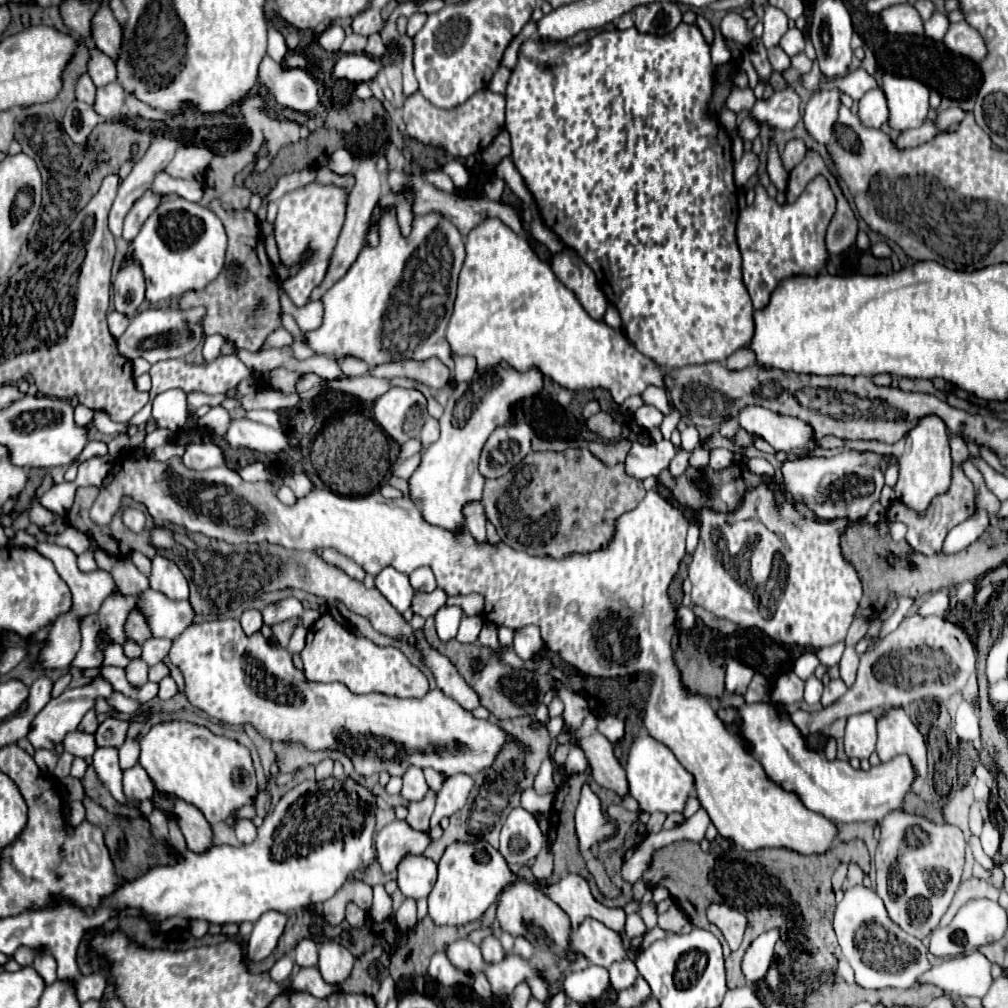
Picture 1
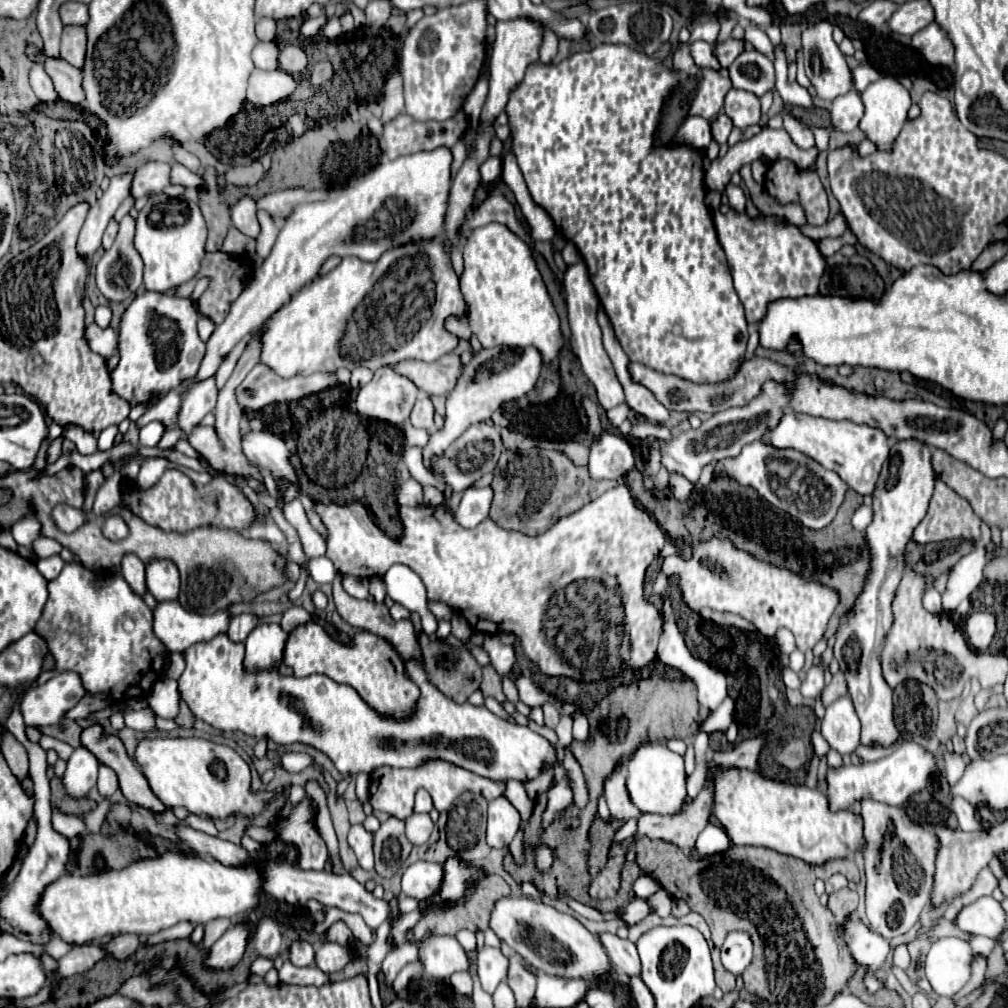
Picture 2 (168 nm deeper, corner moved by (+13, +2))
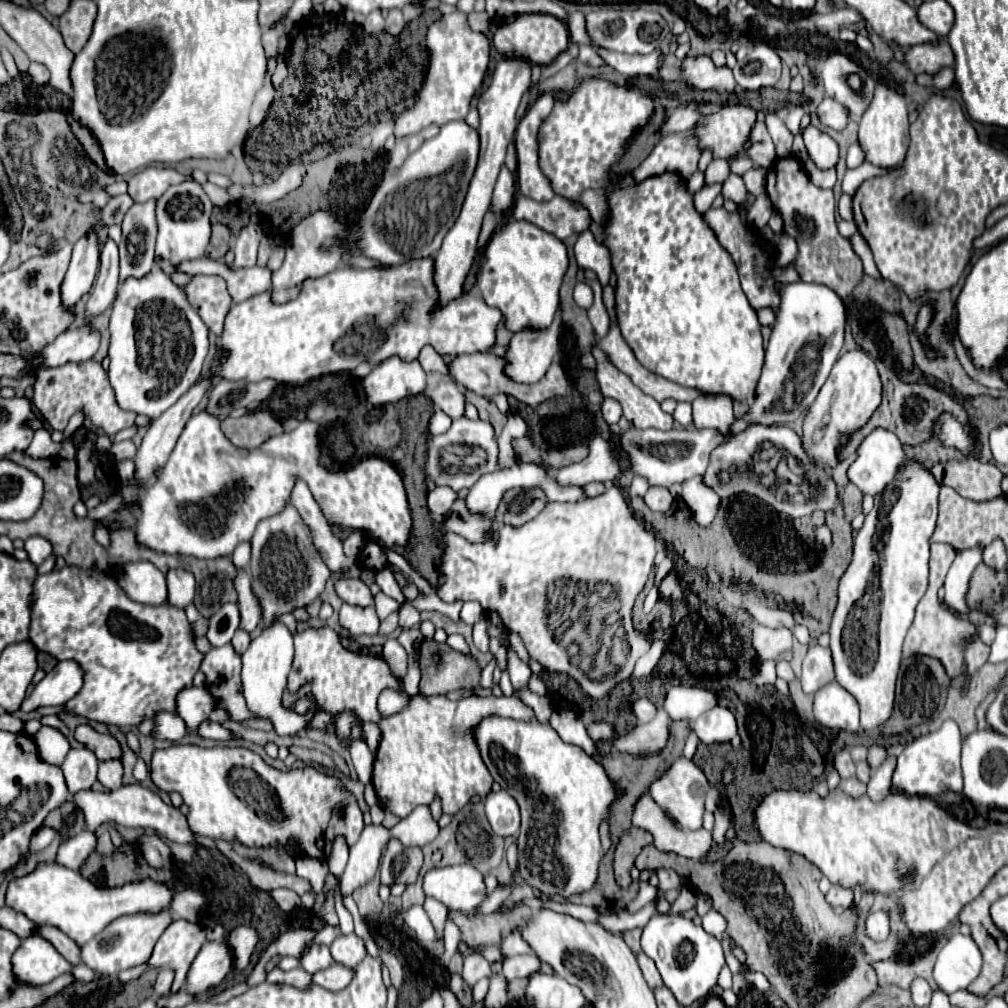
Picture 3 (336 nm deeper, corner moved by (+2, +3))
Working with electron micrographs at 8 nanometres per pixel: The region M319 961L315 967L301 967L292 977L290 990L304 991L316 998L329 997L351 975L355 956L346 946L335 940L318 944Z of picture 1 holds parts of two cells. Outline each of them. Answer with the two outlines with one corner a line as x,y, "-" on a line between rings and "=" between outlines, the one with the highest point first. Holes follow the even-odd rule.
325,940
318,944
319,961
318,969
326,983
340,985
351,975
355,956
346,946
335,940
=
318,966
315,967
301,967
298,973
292,977
292,985
290,990
304,991
316,998
329,997
331,993
339,991
337,985
326,983
322,978
322,973

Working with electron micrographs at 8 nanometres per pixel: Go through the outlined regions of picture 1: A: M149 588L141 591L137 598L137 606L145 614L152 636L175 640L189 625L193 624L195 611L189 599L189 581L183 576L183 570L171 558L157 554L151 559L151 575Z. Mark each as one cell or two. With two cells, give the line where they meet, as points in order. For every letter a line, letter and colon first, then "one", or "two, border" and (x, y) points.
A: two, border (149, 588), (158, 590), (174, 600), (187, 600)

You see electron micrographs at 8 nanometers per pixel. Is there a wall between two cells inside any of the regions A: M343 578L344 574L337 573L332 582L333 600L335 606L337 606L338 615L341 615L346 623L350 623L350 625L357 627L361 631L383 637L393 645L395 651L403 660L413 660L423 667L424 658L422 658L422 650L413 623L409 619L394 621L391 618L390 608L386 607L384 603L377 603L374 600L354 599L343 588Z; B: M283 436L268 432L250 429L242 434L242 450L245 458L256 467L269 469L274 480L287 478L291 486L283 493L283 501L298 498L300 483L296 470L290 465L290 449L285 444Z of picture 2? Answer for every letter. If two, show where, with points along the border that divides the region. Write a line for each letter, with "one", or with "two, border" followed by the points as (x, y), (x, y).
A: one
B: one

